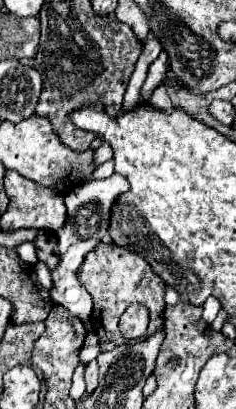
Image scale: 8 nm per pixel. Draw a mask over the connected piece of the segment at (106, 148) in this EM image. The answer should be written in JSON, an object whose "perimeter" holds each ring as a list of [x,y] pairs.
{"perimeter":[[[103,142],[100,147],[95,149],[95,165],[99,166],[113,158],[113,151],[107,142]]]}

